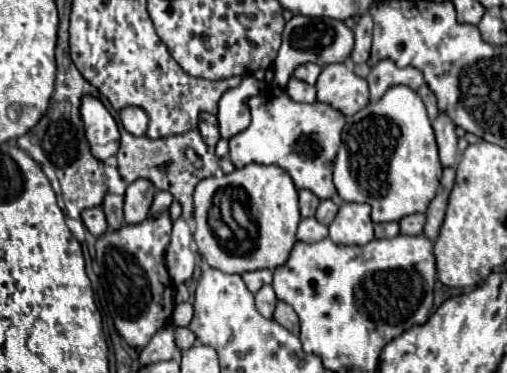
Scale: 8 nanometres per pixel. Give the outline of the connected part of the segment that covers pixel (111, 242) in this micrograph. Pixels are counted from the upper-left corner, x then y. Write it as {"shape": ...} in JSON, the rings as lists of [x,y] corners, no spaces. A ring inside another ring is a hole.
{"shape":[[[163,211],[157,217],[149,215],[143,223],[123,225],[117,231],[107,231],[97,239],[97,245],[95,245],[97,263],[101,267],[99,279],[103,283],[107,309],[113,317],[115,329],[125,339],[125,343],[133,349],[143,349],[151,341],[151,337],[171,321],[171,315],[175,309],[175,299],[173,299],[175,287],[165,267],[165,249],[169,245],[169,237],[171,237],[171,217],[169,217],[169,211]]]}

